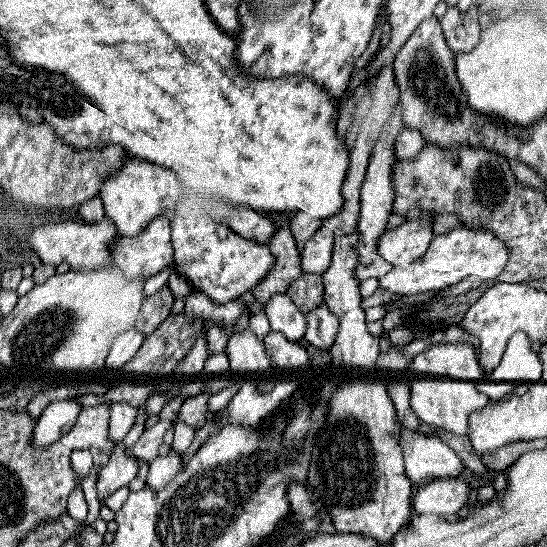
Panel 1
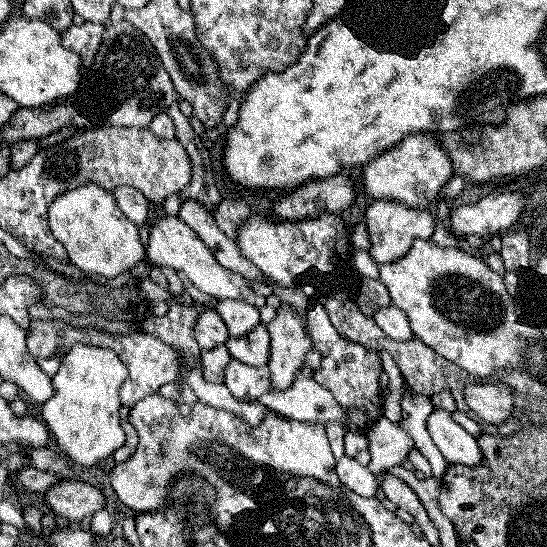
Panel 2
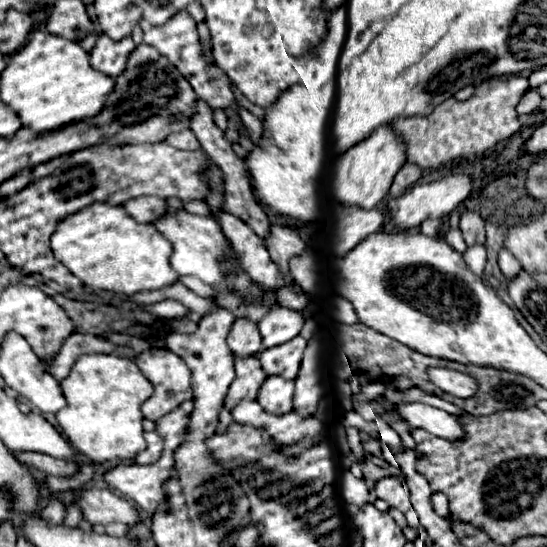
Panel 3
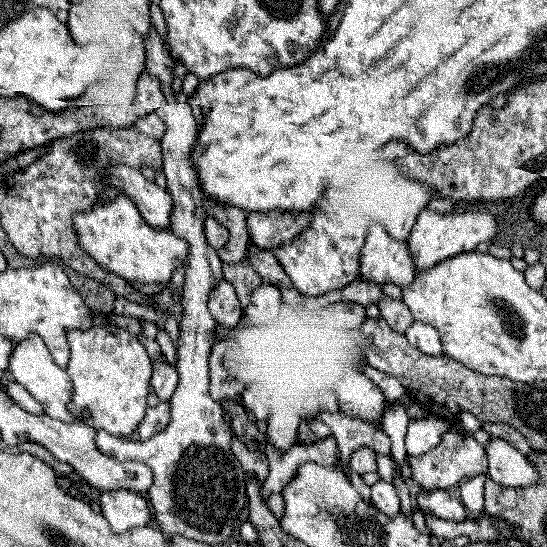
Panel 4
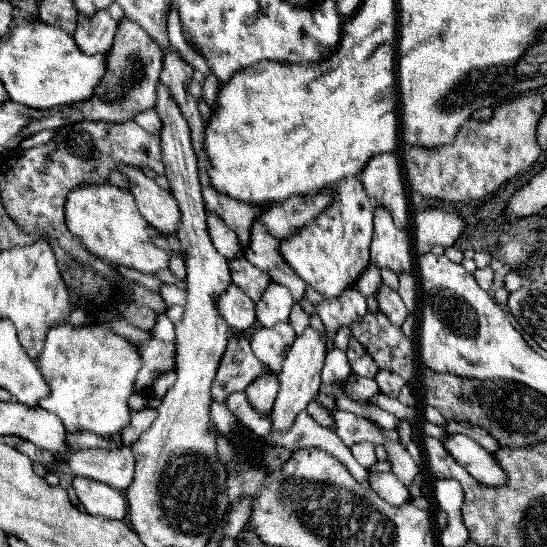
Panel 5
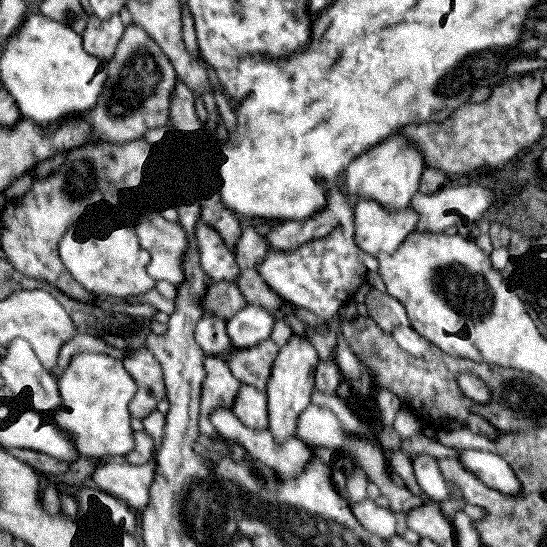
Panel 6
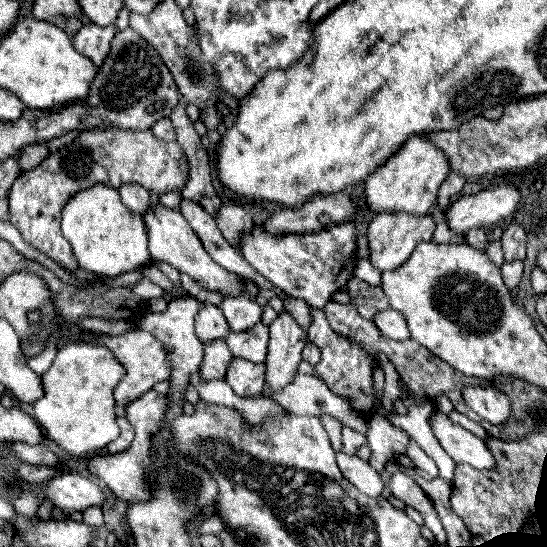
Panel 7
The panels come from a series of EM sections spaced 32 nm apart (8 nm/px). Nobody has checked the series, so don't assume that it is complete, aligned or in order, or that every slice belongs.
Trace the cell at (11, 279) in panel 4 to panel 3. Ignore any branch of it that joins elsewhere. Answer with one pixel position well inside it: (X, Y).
(25, 310)

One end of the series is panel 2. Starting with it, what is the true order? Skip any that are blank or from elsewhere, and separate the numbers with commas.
2, 7, 3, 6, 1, 5, 4

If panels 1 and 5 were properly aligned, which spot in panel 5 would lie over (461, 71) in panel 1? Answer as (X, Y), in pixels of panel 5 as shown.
(95, 71)

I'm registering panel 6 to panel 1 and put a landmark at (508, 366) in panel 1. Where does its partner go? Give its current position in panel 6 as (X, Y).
(34, 368)

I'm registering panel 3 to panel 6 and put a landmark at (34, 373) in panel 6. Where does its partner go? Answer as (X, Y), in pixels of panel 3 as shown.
(34, 370)

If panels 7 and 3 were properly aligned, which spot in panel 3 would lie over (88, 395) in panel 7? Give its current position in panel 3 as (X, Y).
(112, 408)

